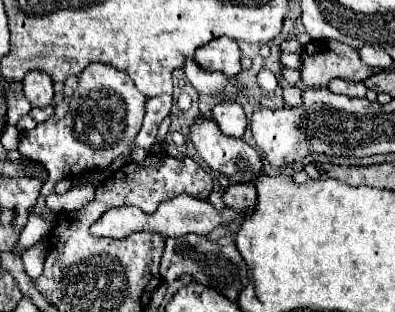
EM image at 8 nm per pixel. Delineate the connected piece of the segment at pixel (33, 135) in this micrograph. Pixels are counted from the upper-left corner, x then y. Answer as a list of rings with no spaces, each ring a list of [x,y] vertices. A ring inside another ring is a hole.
[[[89,64],[79,74],[79,86],[71,98],[67,116],[61,120],[51,116],[21,136],[21,154],[41,164],[49,174],[41,188],[35,212],[53,222],[56,214],[47,207],[45,196],[54,193],[55,184],[59,180],[69,180],[91,170],[107,168],[119,156],[127,156],[127,160],[131,160],[131,146],[137,132],[141,130],[143,116],[145,96],[135,88],[133,80],[125,72],[107,64]]]

